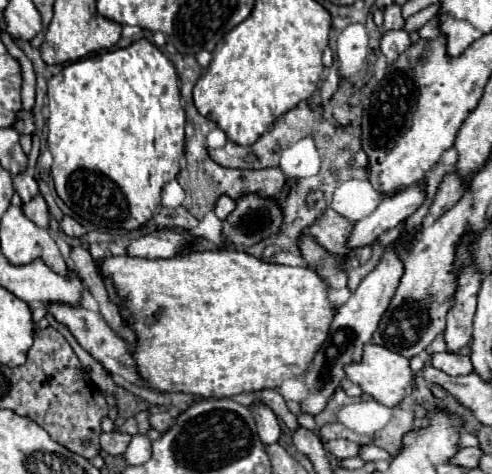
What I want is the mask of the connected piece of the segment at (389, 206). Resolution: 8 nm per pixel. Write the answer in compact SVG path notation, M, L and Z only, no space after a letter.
M417 184L397 196L387 196L381 200L377 210L359 220L349 236L349 246L359 248L373 244L385 230L397 226L399 222L405 222L421 204L425 202L425 184Z

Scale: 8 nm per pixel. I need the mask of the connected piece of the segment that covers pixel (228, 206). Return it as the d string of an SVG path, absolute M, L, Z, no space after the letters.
M219 196L219 200L215 202L215 214L217 214L217 218L221 218L221 220L225 220L225 216L229 216L229 212L233 212L233 200L229 198L229 196Z

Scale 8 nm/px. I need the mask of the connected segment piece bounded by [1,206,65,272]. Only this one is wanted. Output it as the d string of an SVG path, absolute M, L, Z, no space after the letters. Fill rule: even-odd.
M9 206L1 218L1 252L11 264L29 264L41 256L55 272L65 272L65 260L55 238L31 222L21 206Z

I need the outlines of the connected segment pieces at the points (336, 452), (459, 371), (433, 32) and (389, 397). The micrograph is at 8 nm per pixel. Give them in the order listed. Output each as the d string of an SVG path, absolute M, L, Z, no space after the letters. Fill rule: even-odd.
M339 438L339 440L329 440L325 442L325 450L337 458L353 458L353 456L359 456L359 450L361 446L357 442L351 442L351 440L345 440L345 438Z
M443 352L433 356L433 368L443 370L449 376L465 376L473 372L471 358L467 354L453 354L453 352Z
M437 16L431 18L431 20L419 30L419 36L421 36L423 40L433 40L433 38L437 38L437 36L439 36L439 28L437 28L437 24L439 24Z
M373 342L365 344L361 364L349 364L349 366L345 366L345 374L347 374L347 378L353 384L361 386L361 390L365 394L369 394L371 398L375 398L377 402L381 402L381 404L385 404L389 408L401 404L401 400L407 394L407 388L415 384L415 374L409 368L409 358L405 358L405 356L401 356L397 352L391 352L391 350L383 348L383 346L377 346Z

